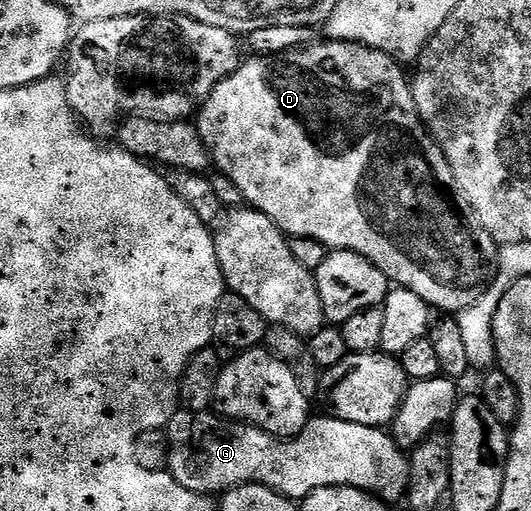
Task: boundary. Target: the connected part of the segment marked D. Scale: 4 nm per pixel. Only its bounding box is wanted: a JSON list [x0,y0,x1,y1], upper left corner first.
[194,41,500,313]

